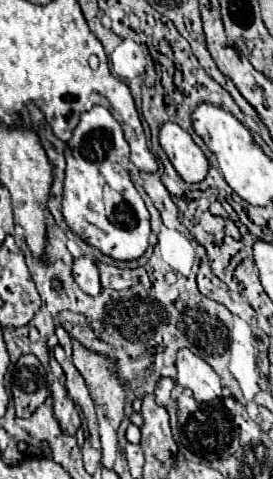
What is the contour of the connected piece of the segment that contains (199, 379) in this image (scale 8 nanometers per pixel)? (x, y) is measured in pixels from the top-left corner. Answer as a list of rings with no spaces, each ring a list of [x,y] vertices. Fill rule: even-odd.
[[[183,348],[177,354],[177,370],[179,370],[177,384],[189,388],[197,398],[197,402],[209,402],[221,396],[223,386],[219,374],[191,350]]]

